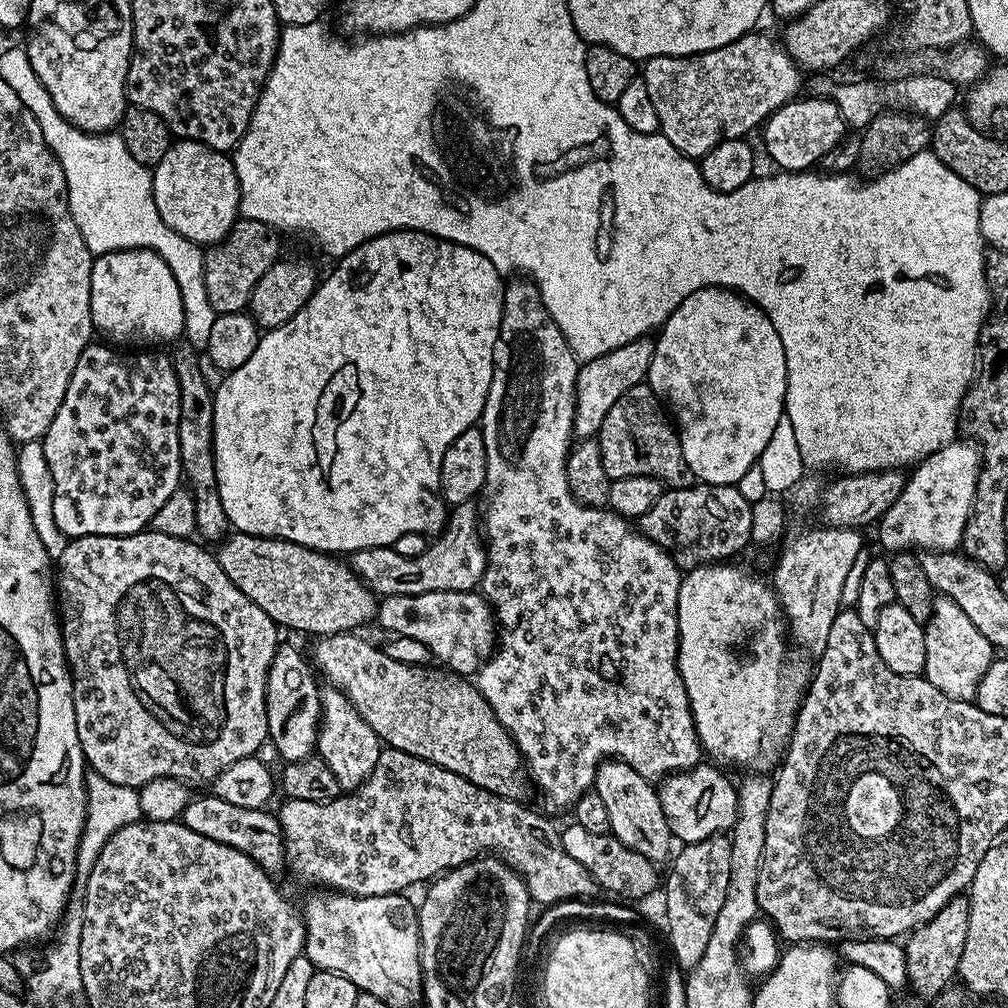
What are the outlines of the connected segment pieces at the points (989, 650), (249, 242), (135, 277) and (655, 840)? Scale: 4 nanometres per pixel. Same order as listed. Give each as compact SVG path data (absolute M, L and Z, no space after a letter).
M940 598L933 603L932 617L924 624L924 637L926 638L926 666L922 673L924 679L938 686L938 690L942 690L942 694L946 694L949 701L975 701L978 682L982 682L982 674L986 674L994 659L994 649L986 634L982 634L982 630L978 630L978 626L974 626L974 622L966 618L966 614L962 614L962 610L953 600Z
M237 219L224 240L211 245L204 253L206 298L218 314L234 314L247 309L258 278L281 259L281 233L266 222Z
M123 248L93 259L90 314L93 329L116 346L156 346L152 344L164 344L184 331L178 282L170 266L149 248Z
M609 758L596 771L594 791L606 805L606 811L610 814L611 835L616 836L618 842L642 854L642 858L657 866L663 865L664 859L665 861L669 859L673 851L674 837L668 819L662 814L660 793L645 776L638 774L638 770L634 770L626 762Z

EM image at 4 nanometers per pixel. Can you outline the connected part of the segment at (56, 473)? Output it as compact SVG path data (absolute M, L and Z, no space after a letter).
M93 342L86 346L86 350L82 350L82 358L78 358L78 366L74 366L70 386L66 386L66 398L62 398L62 406L58 406L58 414L54 414L54 422L50 422L50 430L46 430L42 441L46 462L50 466L50 474L54 482L54 522L58 522L58 530L62 530L64 536L69 538L129 536L135 532L145 531L151 525L154 514L162 510L166 498L170 498L170 494L174 494L177 488L181 487L182 473L178 450L178 410L180 409L178 378L172 369L171 359L167 355L155 356L152 352L155 351L117 350L107 343Z

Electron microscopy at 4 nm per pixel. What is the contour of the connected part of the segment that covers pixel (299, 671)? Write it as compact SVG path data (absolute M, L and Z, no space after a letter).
M281 643L270 662L266 678L266 718L268 719L268 740L276 747L281 761L306 760L316 752L316 735L320 733L320 694L321 685L316 685L317 677L313 667L304 661L304 656L292 644Z

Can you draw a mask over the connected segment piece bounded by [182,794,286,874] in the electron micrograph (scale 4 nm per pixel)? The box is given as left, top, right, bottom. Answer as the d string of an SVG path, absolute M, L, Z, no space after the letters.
M215 794L208 796L193 795L184 807L182 823L194 834L202 834L222 842L226 846L234 846L234 850L242 850L263 872L277 874L284 868L284 834L280 830L279 819L272 816L264 808L243 808L234 806L234 802L226 802Z

